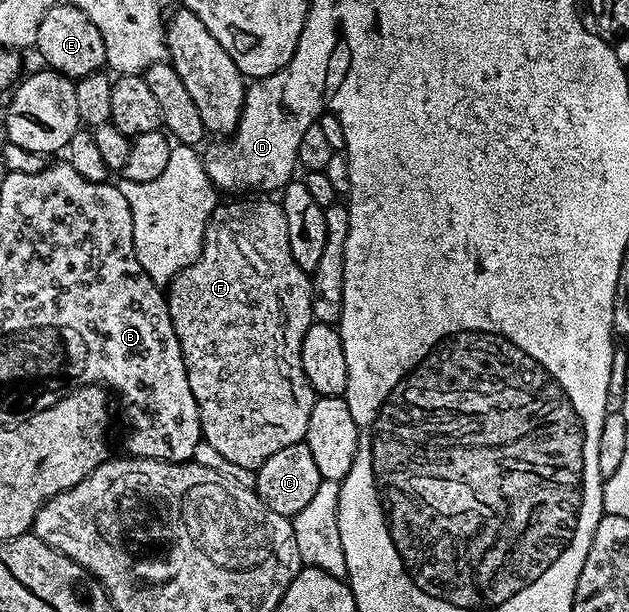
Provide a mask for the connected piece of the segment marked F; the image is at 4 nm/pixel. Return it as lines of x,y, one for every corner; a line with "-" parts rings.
226,200
215,205
210,222
206,224
206,234
202,240
202,254
187,269
177,273
170,282
168,304
172,327
180,339
180,347
184,355
188,387
192,387
192,395
196,395
196,403
200,407
203,442
216,447
216,451
220,451
220,455
224,455
224,459
228,459
228,463
236,463
245,469
257,471
270,456
276,454
276,451
301,442
308,431
308,415
312,415
316,394
314,388
308,383
308,379
304,375
304,367
300,363
300,343
304,343
304,335
308,331
308,327
315,322
312,315
311,278
296,263
296,259
292,259
292,247
288,243
288,219
284,219
284,211
277,200

